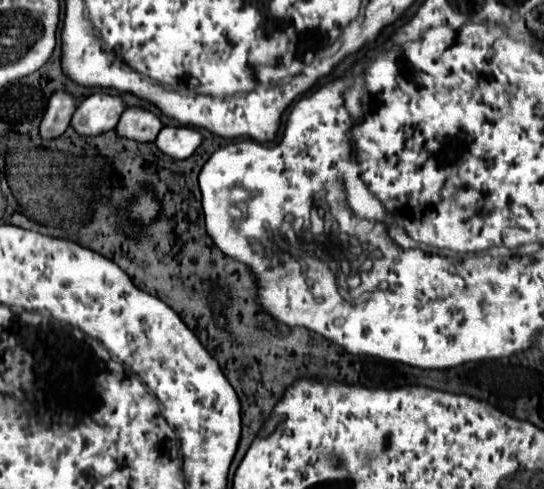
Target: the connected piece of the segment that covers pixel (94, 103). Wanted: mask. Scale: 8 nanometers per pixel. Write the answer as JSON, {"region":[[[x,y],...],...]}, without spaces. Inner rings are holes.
{"region":[[[95,92],[85,98],[73,114],[71,126],[85,136],[99,136],[117,126],[125,112],[125,100],[107,92]]]}

